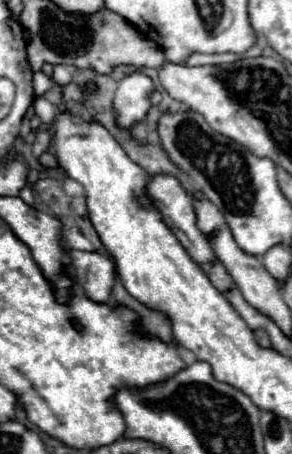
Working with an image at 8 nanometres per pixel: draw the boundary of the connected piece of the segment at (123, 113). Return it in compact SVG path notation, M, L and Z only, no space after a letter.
M132 72L126 76L114 94L116 126L122 130L132 130L138 122L142 122L150 110L152 92L154 84L146 74Z

